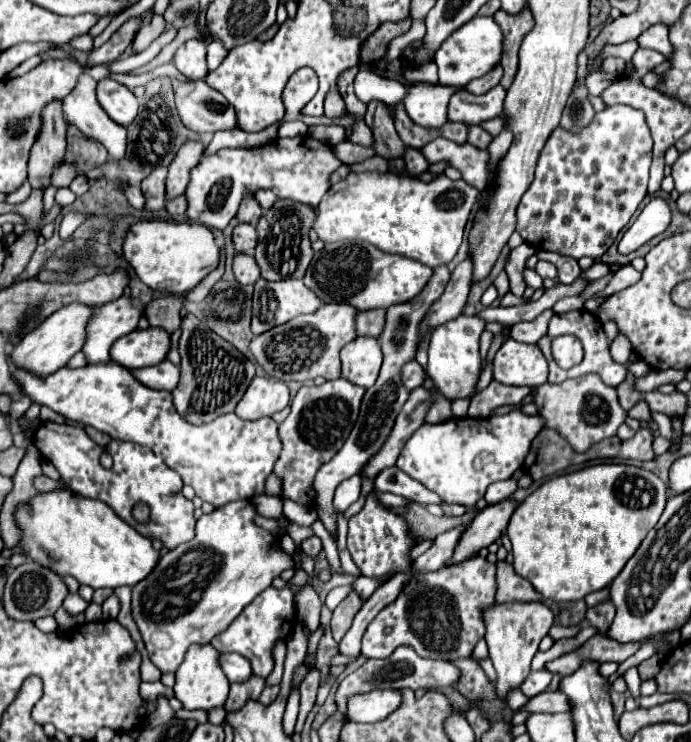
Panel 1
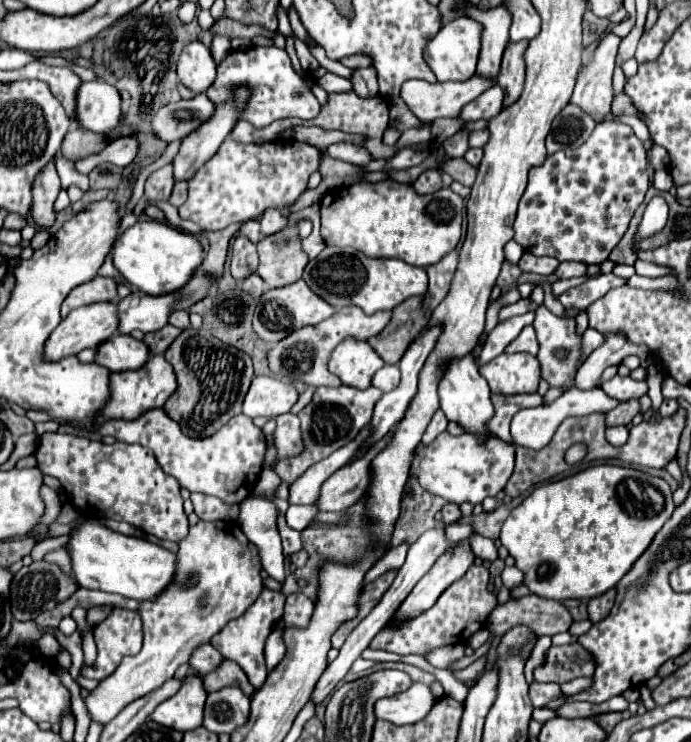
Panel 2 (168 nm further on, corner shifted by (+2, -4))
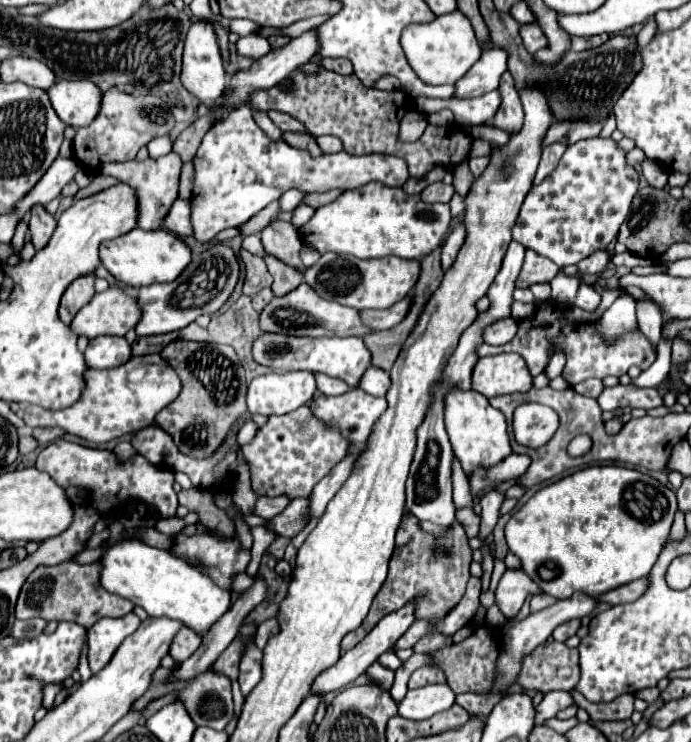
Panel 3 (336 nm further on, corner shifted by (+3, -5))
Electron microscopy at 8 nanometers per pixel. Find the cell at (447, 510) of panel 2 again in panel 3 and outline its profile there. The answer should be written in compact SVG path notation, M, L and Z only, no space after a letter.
M458 509L456 519L464 525L468 537L476 537L480 531L480 515L476 515L472 509Z

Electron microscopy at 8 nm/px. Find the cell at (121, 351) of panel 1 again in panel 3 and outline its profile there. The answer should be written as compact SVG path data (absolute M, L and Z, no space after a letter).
M104 335L88 343L84 351L86 365L92 369L108 369L124 365L130 359L130 343L124 337Z

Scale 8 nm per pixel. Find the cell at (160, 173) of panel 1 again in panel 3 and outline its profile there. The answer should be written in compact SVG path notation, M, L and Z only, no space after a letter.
M168 153L164 157L146 157L142 161L132 159L132 161L124 161L120 163L106 163L100 167L100 175L108 175L124 181L128 185L132 185L136 189L138 195L138 203L140 203L140 217L138 217L138 227L144 231L154 231L160 229L164 223L164 217L168 215L168 209L172 207L172 203L178 199L178 177L180 177L180 167L182 161L176 153Z

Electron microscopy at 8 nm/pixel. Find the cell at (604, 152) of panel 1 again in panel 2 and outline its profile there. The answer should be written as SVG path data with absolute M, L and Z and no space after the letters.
M603 120L583 146L549 154L541 166L529 172L529 184L513 224L513 240L535 256L599 264L623 238L647 188L647 150L643 142L631 126L619 120Z

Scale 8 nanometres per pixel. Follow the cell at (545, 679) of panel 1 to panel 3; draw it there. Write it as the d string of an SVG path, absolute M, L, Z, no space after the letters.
M550 691L544 695L542 703L536 707L536 721L534 725L542 725L546 719L554 717L560 709L574 705L574 699L568 691Z

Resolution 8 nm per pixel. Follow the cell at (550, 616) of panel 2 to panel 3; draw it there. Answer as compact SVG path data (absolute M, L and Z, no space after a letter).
M572 619L572 621L568 621L568 623L564 623L564 625L560 625L558 629L554 629L554 639L556 641L566 641L568 637L572 637L572 635L576 635L576 631L580 629L580 619Z

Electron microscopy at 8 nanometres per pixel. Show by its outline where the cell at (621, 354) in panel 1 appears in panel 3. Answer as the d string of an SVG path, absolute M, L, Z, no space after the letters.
M588 379L588 381L582 381L582 383L574 385L574 389L576 389L580 395L588 395L588 397L596 399L598 393L604 389L604 385L602 385L602 381L598 381L598 379Z

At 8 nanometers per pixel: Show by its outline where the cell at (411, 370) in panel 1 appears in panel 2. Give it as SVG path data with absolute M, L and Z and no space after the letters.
M387 364L373 376L373 386L383 390L383 392L389 392L389 390L399 386L399 380L401 380L399 366L397 364Z

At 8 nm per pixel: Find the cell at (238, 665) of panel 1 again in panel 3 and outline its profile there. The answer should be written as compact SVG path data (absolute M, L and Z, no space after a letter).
M182 627L180 633L176 633L176 637L172 639L172 649L168 653L174 661L182 663L200 647L200 641L202 641L200 635L192 633L192 629L188 629L188 627Z

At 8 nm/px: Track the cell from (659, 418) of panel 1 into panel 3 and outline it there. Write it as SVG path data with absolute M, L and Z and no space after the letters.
M638 301L636 303L636 317L638 317L638 327L646 337L650 337L652 343L660 341L660 331L662 331L662 315L658 307L652 301Z

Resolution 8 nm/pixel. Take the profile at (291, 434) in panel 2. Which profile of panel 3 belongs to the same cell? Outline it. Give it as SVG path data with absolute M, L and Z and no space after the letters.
M304 405L292 413L280 417L268 417L266 425L260 427L250 443L242 447L242 455L250 463L252 491L264 497L286 495L290 499L308 497L312 487L332 471L350 451L350 443L344 441L338 427L330 427L312 415L310 407Z

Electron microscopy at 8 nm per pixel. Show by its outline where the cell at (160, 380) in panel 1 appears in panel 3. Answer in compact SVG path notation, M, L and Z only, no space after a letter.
M160 355L130 357L124 365L112 367L112 369L86 369L84 383L86 383L86 387L84 387L84 393L80 395L80 401L76 401L76 405L72 405L68 409L48 411L38 405L26 405L24 415L22 415L26 427L30 427L30 429L34 429L34 427L60 427L72 435L82 437L88 443L108 443L112 439L120 439L124 435L130 435L130 433L136 433L136 431L148 427L154 421L156 413L162 411L170 401L174 401L182 389L178 373Z

